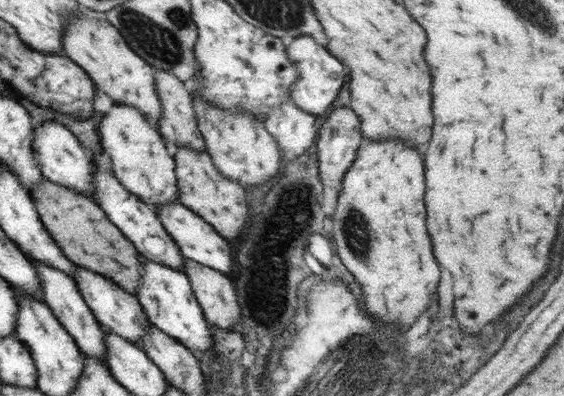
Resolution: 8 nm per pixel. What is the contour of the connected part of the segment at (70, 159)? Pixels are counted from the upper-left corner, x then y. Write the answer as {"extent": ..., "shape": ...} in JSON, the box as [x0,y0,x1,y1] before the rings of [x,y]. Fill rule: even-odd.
{"extent":[32,120,94,199],"shape":[[[46,120],[41,122],[38,129],[35,126],[32,149],[39,170],[45,179],[66,186],[72,191],[83,193],[91,199],[94,198],[91,152],[63,123],[58,123],[56,120]]]}

